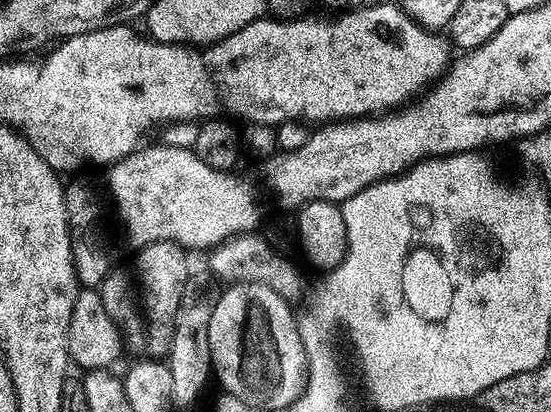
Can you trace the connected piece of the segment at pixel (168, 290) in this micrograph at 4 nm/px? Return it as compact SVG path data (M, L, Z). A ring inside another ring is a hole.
M153 242L131 257L134 259L131 260L130 266L124 267L123 270L111 269L105 280L102 281L100 293L104 308L118 326L118 333L121 335L125 349L127 351L130 349L132 353L138 354L134 356L141 356L146 360L158 360L169 355L176 308L180 308L180 296L184 283L187 281L187 279L185 280L186 257L188 257L187 251L183 247L177 246L175 242Z

